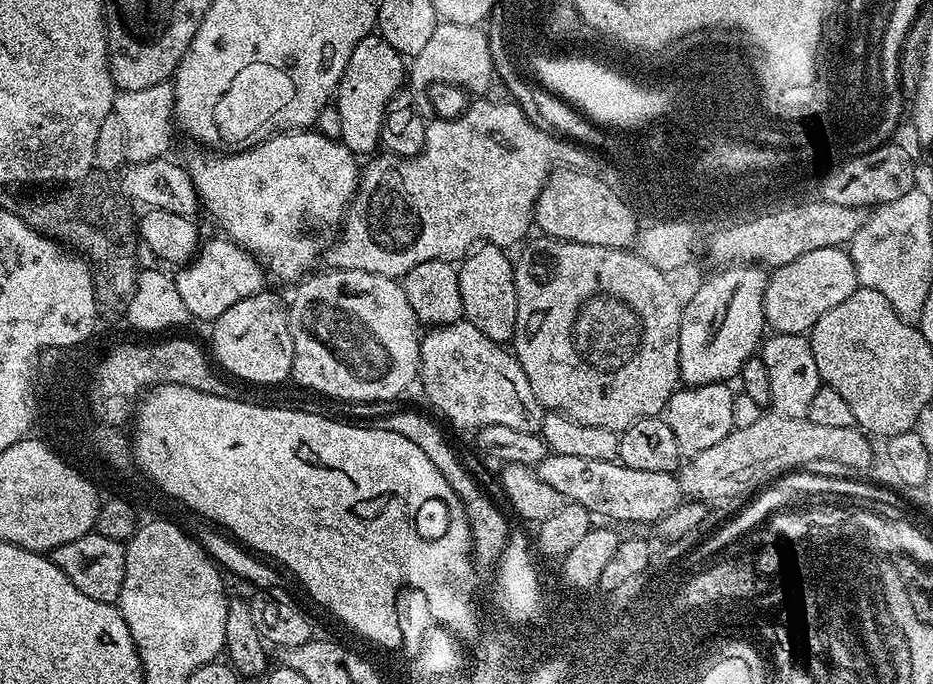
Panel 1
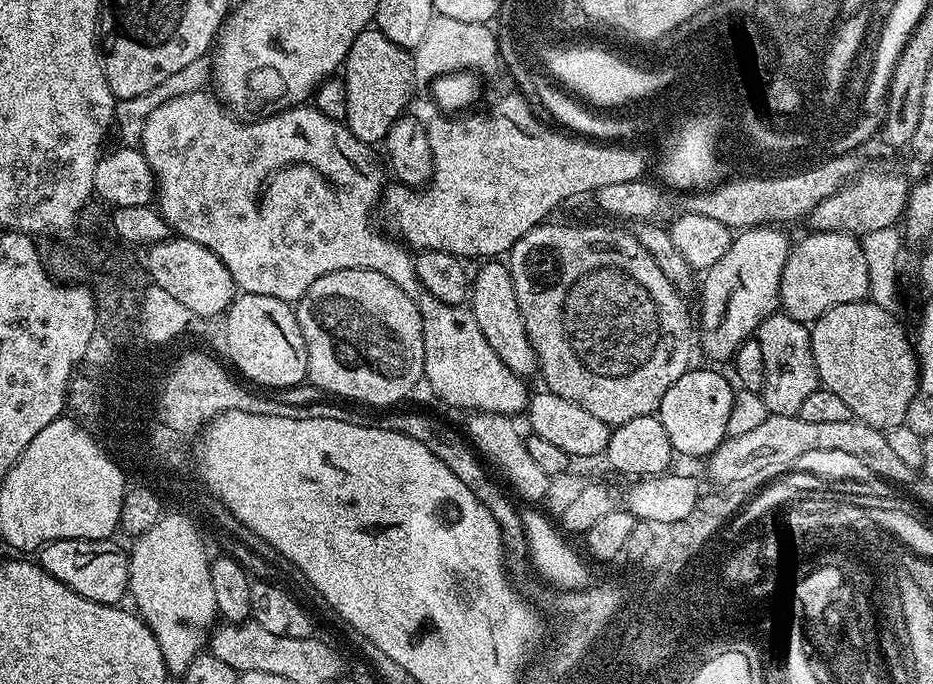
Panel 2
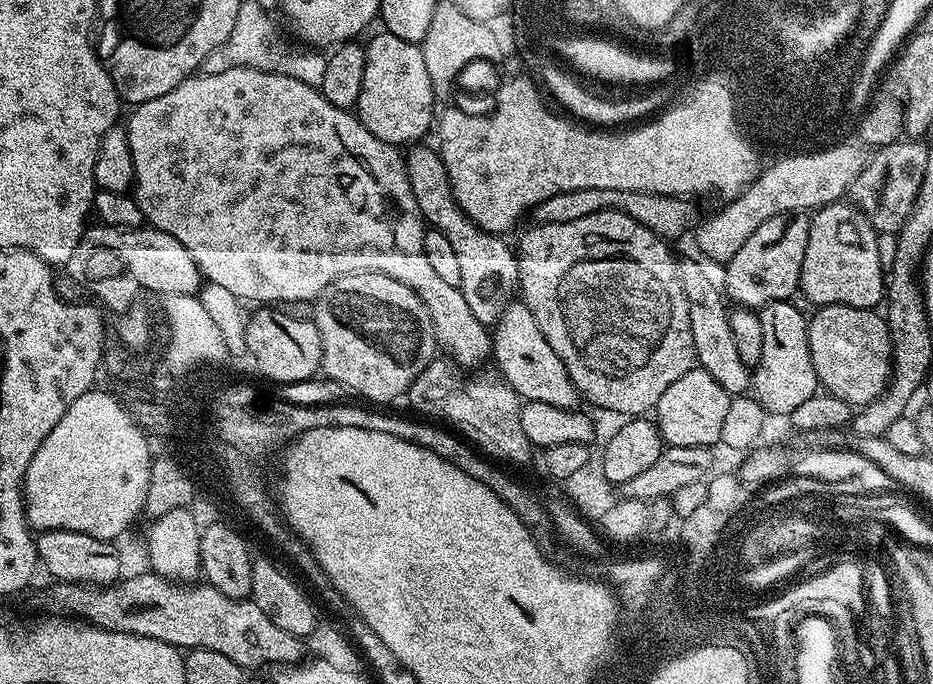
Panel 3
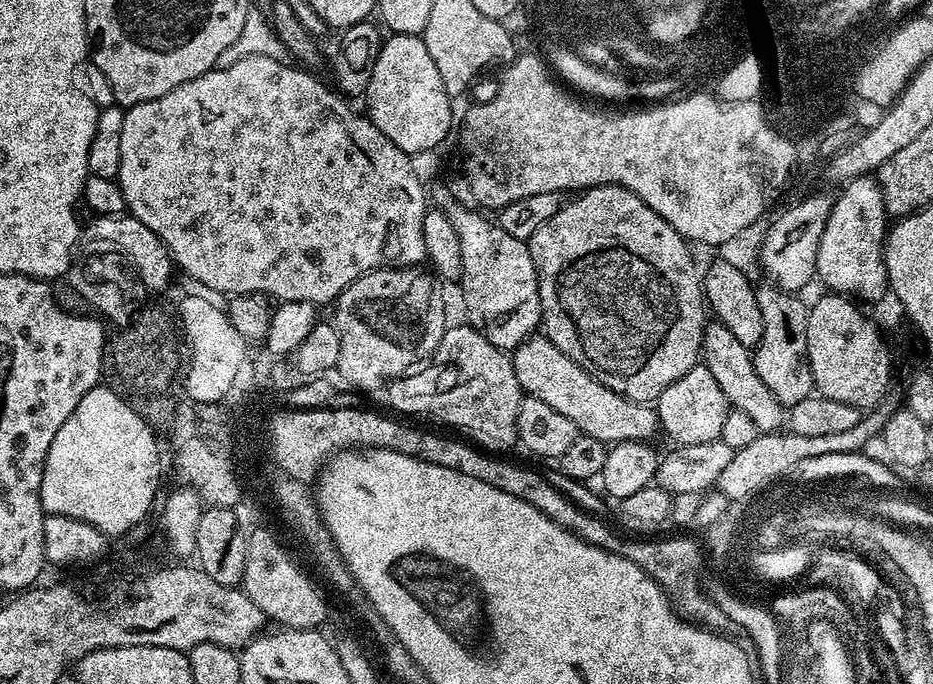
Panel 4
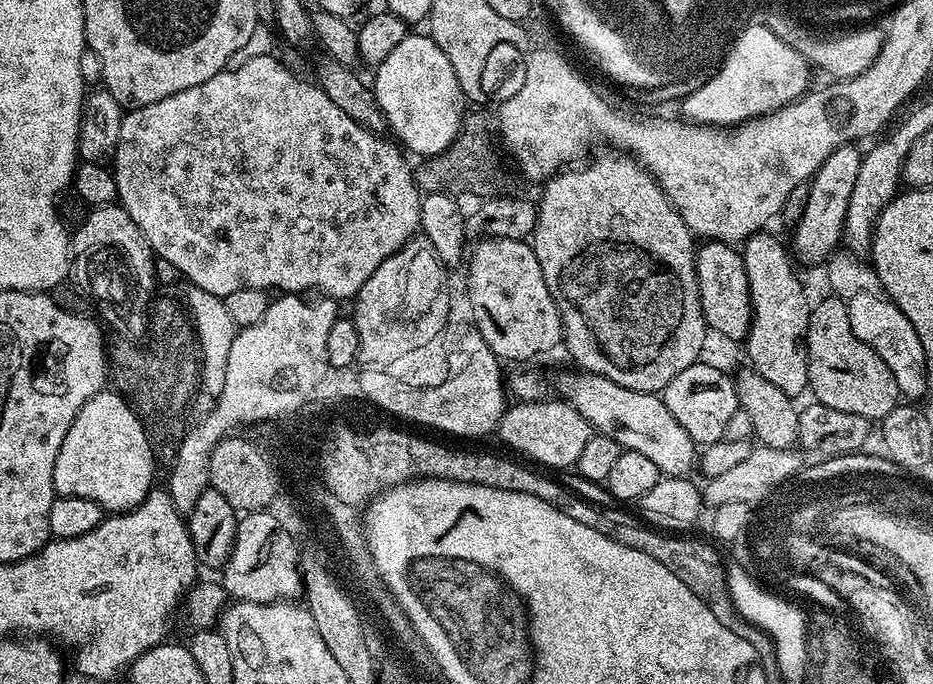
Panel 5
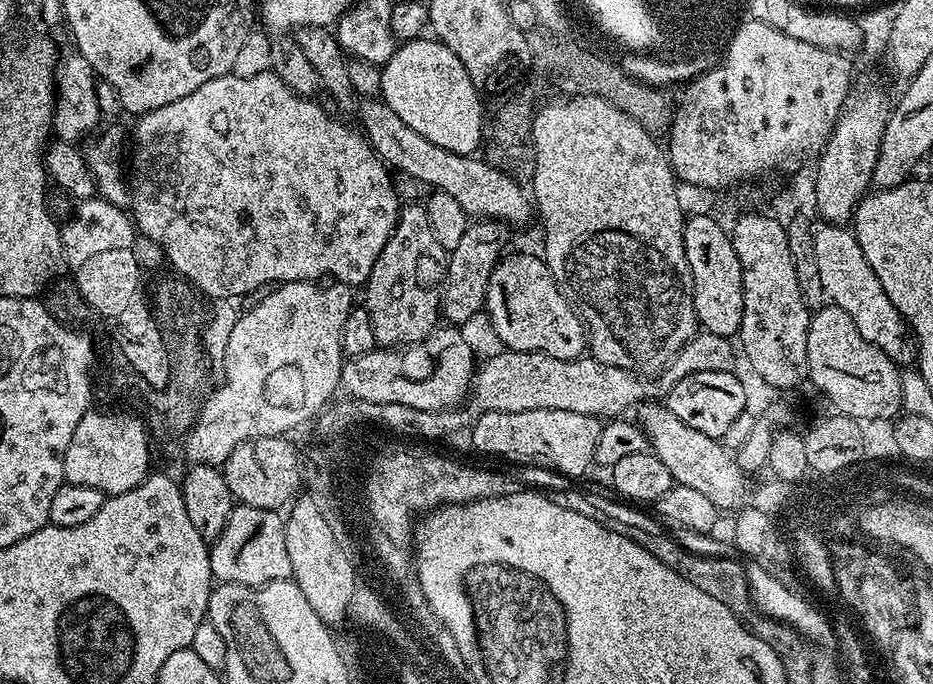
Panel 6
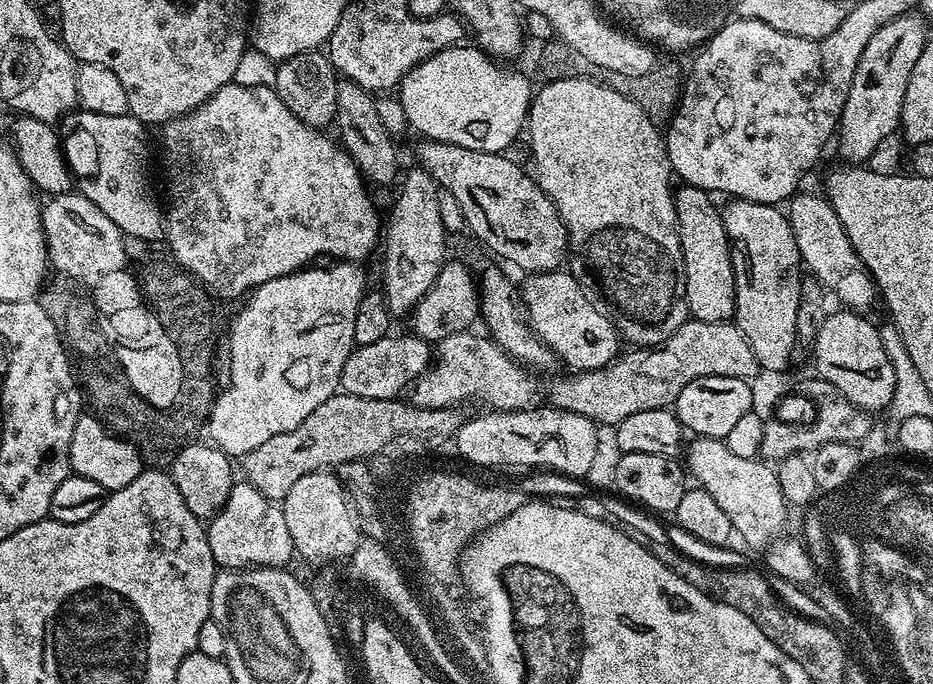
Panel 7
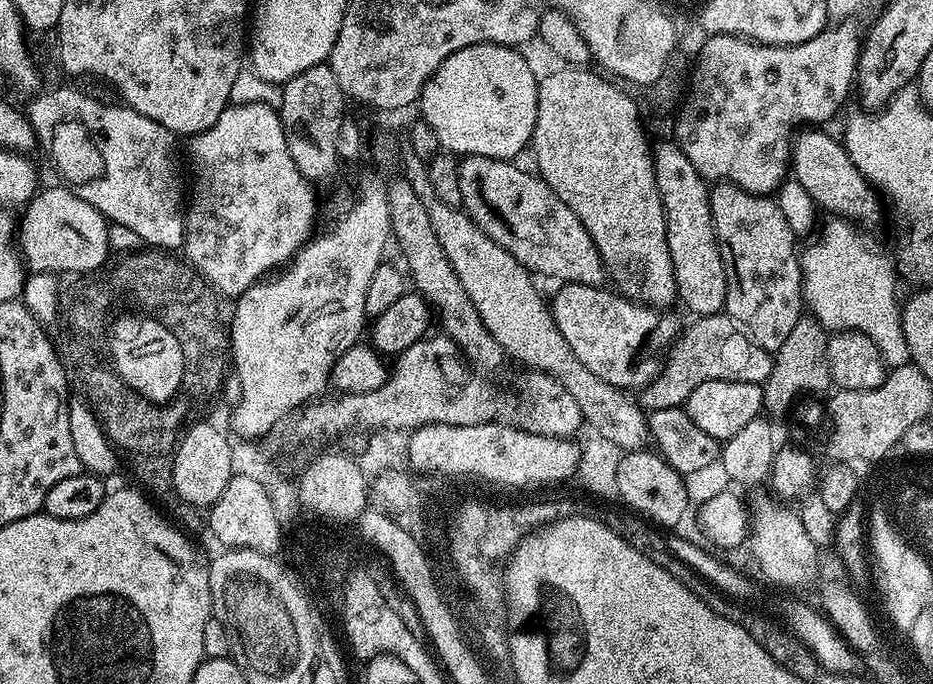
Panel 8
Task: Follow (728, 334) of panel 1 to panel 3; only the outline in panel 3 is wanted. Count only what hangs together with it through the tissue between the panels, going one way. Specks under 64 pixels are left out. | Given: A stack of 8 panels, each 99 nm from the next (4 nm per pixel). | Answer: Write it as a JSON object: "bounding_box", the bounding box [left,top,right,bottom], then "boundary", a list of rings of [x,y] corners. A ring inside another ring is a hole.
{"bounding_box":[723,214,810,310],"boundary":[[[778,214],[774,218],[766,218],[750,238],[746,238],[742,250],[734,254],[734,258],[729,260],[723,269],[724,282],[723,291],[729,301],[735,302],[739,307],[759,310],[765,304],[772,304],[775,300],[793,299],[792,295],[797,295],[800,287],[800,275],[802,274],[802,258],[806,258],[806,238],[810,238],[809,217],[804,214]]]}

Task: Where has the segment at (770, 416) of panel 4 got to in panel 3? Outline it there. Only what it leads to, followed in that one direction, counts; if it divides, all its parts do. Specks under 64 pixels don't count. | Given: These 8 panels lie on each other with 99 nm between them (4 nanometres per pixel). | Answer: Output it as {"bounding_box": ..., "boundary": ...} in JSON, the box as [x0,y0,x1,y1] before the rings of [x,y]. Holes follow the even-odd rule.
{"bounding_box":[675,260,751,395],"boundary":[[[679,260],[675,263],[676,277],[687,302],[690,332],[699,367],[706,369],[729,395],[743,395],[751,387],[751,371],[742,362],[735,349],[734,336],[730,332],[729,309],[719,285],[714,284],[707,272],[694,260]]]}

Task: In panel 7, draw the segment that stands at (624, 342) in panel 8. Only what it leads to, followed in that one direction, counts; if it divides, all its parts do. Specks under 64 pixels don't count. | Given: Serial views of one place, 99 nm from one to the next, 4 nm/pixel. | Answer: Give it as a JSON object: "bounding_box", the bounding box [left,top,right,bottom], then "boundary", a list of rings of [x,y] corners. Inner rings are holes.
{"bounding_box":[522,271,622,372],"boundary":[[[571,271],[537,272],[525,280],[528,281],[524,288],[522,284],[522,307],[528,324],[561,365],[569,364],[569,369],[589,372],[611,364],[621,355],[622,337],[616,325],[588,301],[583,286],[579,284],[581,281]]]}

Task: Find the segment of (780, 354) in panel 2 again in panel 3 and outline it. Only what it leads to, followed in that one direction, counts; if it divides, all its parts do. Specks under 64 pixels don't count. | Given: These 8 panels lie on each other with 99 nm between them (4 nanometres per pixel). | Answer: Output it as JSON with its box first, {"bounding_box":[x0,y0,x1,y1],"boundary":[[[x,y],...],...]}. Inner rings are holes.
{"bounding_box":[750,300,818,418],"boundary":[[[775,300],[759,309],[762,322],[762,358],[751,373],[750,392],[772,418],[791,417],[793,410],[818,390],[814,362],[810,358],[809,317],[803,316],[794,305],[795,303],[787,300]]]}

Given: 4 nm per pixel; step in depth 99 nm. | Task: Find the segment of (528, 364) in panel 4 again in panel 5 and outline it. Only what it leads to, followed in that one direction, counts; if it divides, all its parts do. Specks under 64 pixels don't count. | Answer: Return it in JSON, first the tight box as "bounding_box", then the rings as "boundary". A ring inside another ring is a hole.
{"bounding_box":[554,370,698,477],"boundary":[[[575,370],[576,372],[566,372],[556,380],[554,386],[558,391],[559,399],[565,400],[570,406],[574,406],[574,410],[578,410],[578,414],[582,414],[582,418],[586,418],[586,422],[599,435],[614,438],[614,442],[620,444],[621,449],[637,452],[646,458],[650,458],[650,462],[654,462],[654,466],[658,466],[658,470],[665,477],[687,477],[691,468],[698,460],[698,446],[690,438],[690,434],[686,434],[686,430],[682,430],[682,426],[678,426],[678,418],[674,418],[674,414],[670,414],[670,410],[666,410],[663,399],[655,392],[635,392],[626,386],[618,386],[614,382],[610,382],[606,378],[602,378],[593,372],[583,370]]]}

